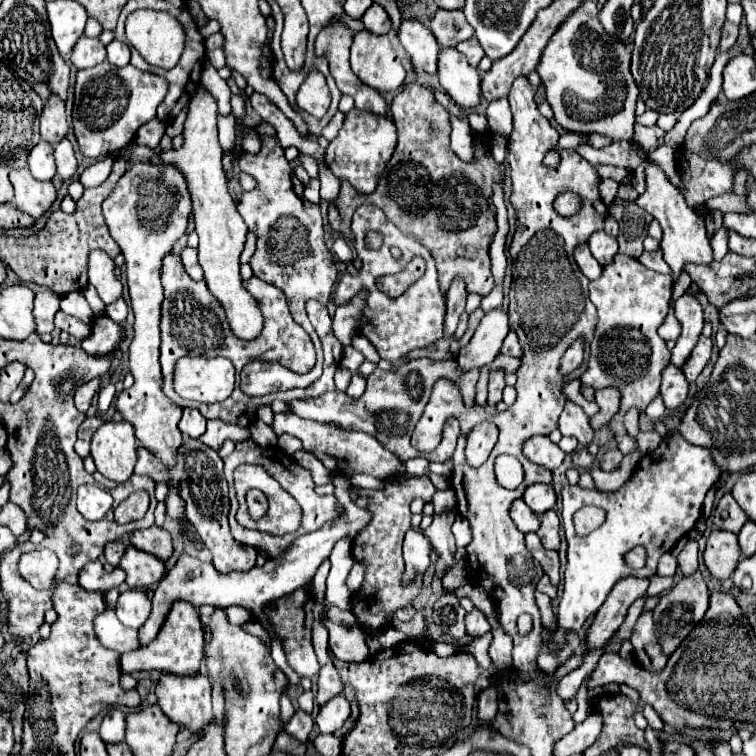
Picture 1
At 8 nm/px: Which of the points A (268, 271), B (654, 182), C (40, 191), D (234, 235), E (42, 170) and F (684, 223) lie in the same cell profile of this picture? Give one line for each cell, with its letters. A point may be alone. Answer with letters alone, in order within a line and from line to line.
A
B F
C
D
E

